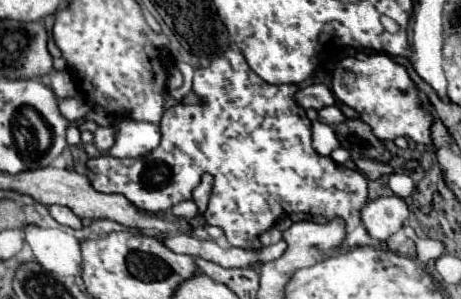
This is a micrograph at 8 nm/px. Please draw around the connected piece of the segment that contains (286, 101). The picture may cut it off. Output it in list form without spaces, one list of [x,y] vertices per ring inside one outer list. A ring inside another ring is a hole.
[[[227,49],[219,59],[213,59],[209,67],[195,69],[193,91],[203,103],[179,103],[167,109],[161,119],[163,137],[155,151],[135,159],[117,159],[111,155],[89,159],[87,167],[93,173],[93,187],[103,193],[121,193],[135,207],[149,213],[159,213],[171,209],[179,201],[191,199],[201,175],[211,173],[215,185],[211,205],[207,209],[207,223],[221,227],[227,241],[241,249],[255,249],[257,237],[269,231],[279,217],[291,213],[311,213],[327,219],[343,217],[347,223],[347,233],[361,223],[361,207],[367,203],[367,179],[357,169],[345,169],[333,159],[315,153],[311,147],[311,123],[305,109],[295,101],[297,85],[265,83],[251,71],[239,51]]]

